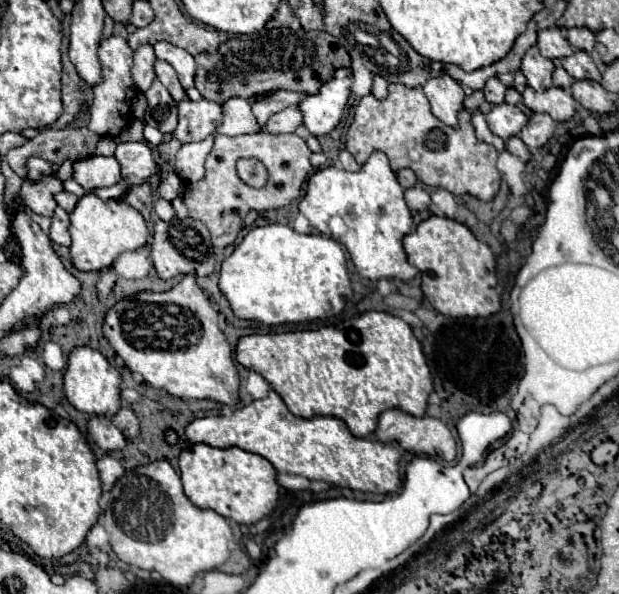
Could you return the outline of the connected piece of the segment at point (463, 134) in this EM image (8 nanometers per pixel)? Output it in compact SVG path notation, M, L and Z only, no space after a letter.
M389 83L389 95L385 99L377 99L371 93L365 95L359 105L355 107L355 115L353 115L353 123L345 135L345 147L347 151L355 157L355 161L359 165L363 165L369 155L373 151L383 151L389 161L391 161L391 169L399 171L399 169L411 169L415 171L417 179L423 181L429 187L441 187L453 195L463 195L469 193L481 201L491 201L495 197L495 193L499 191L499 183L501 183L501 175L495 167L497 163L497 151L493 145L489 143L481 143L475 135L473 123L471 123L471 115L467 109L463 109L459 113L459 129L447 127L445 123L441 123L429 107L429 101L423 93L421 87L405 87L399 83Z

